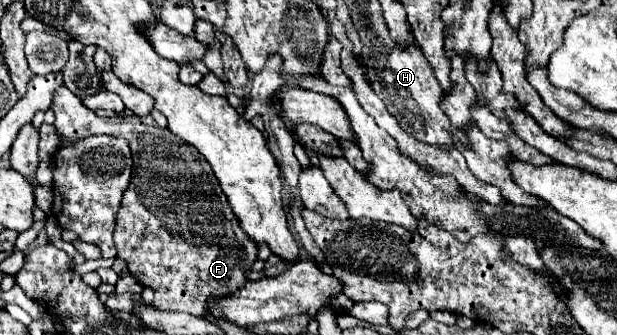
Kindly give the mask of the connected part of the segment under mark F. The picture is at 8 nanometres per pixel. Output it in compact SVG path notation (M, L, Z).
M65 86L57 88L53 94L51 110L55 112L55 130L59 142L77 142L89 138L93 134L109 134L121 136L129 142L133 152L133 174L129 188L123 194L121 208L117 212L117 228L115 228L115 246L117 256L127 262L129 272L143 284L155 290L153 304L161 310L187 312L193 316L207 316L205 308L211 298L221 294L235 292L241 284L247 282L245 274L251 270L257 260L257 244L241 232L235 214L229 210L227 198L207 164L207 160L181 138L177 138L169 128L159 128L151 116L129 114L123 118L99 118L95 112L87 110L81 100Z

